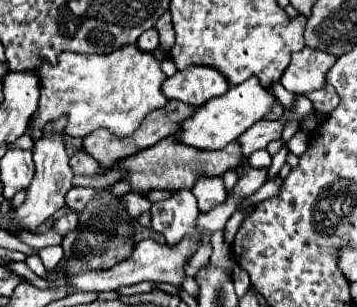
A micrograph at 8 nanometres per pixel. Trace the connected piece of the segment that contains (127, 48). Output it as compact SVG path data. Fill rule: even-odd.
M124 45L106 55L64 51L56 65L44 63L38 67L40 105L32 115L32 137L38 139L44 125L60 115L68 115L66 133L72 137L86 137L100 127L114 131L114 135L132 135L148 113L168 103L168 97L162 93L162 83L168 77L160 65L162 61L154 53L138 51L136 45Z

